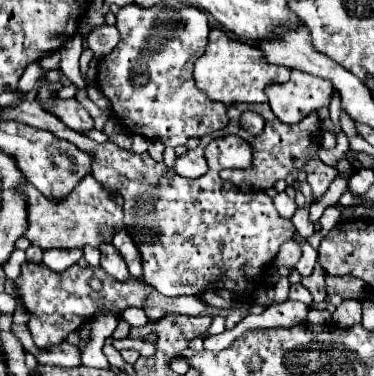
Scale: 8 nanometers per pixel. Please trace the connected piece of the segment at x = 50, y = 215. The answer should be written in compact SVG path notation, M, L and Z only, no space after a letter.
M90 174L78 182L78 186L60 200L50 200L42 192L34 190L32 184L18 186L18 192L26 198L26 208L28 208L28 228L24 236L38 248L48 250L48 248L84 248L86 244L90 246L100 246L102 242L112 242L114 234L120 232L126 224L122 222L122 196L116 190L106 190L104 186L98 186L98 180L94 180Z

